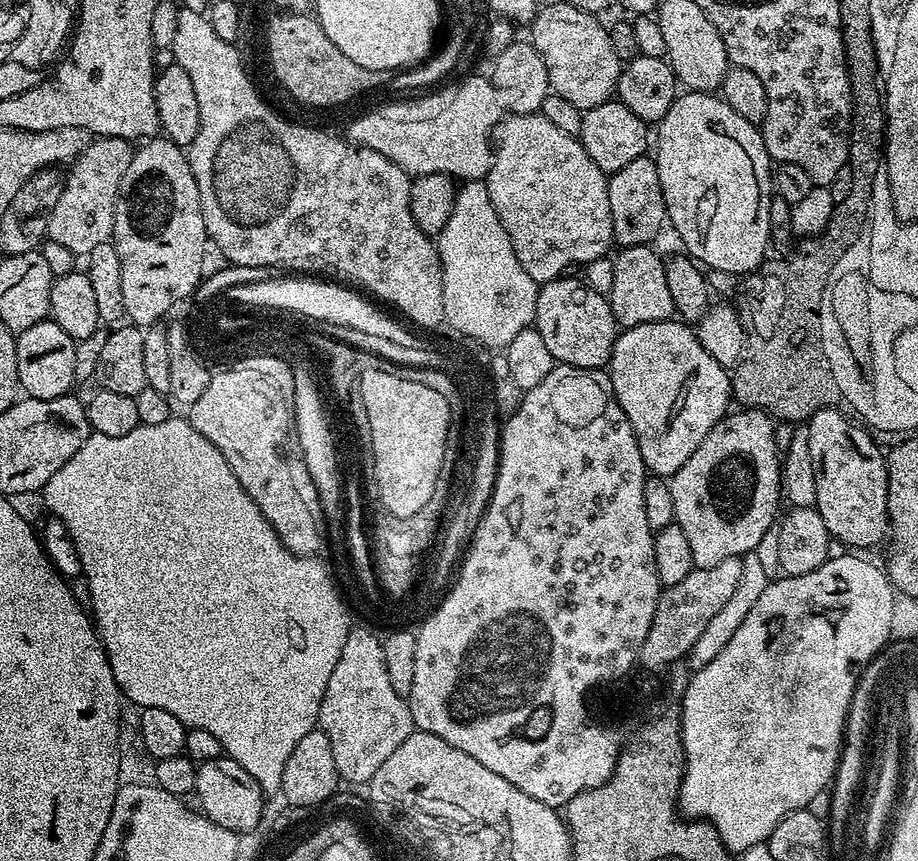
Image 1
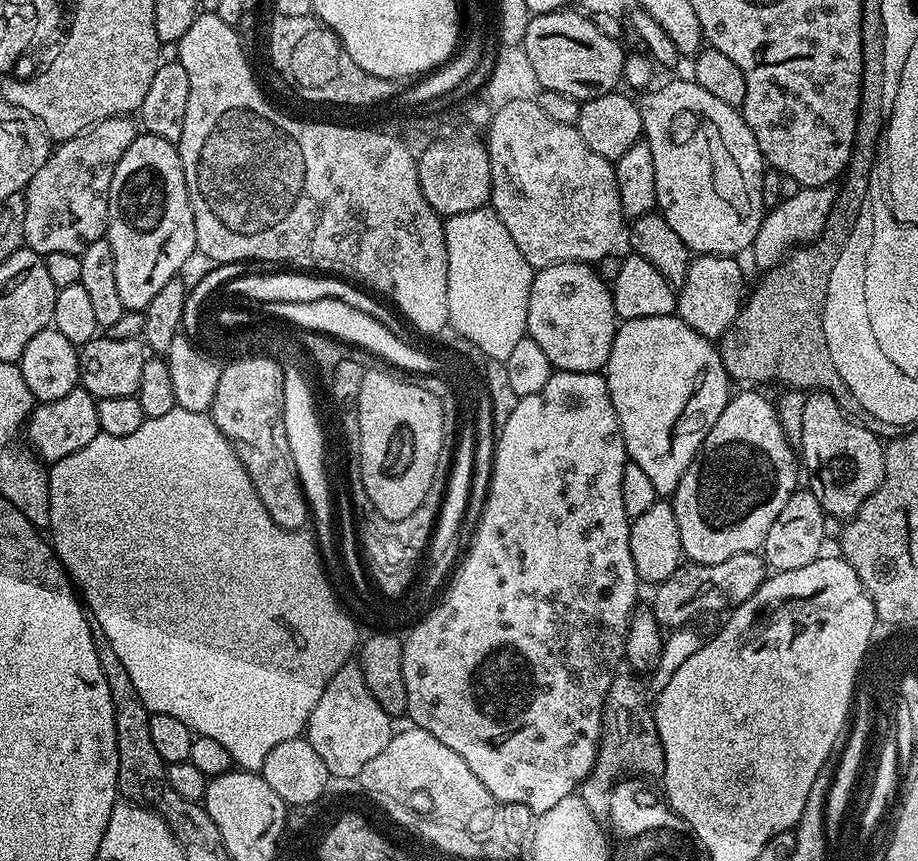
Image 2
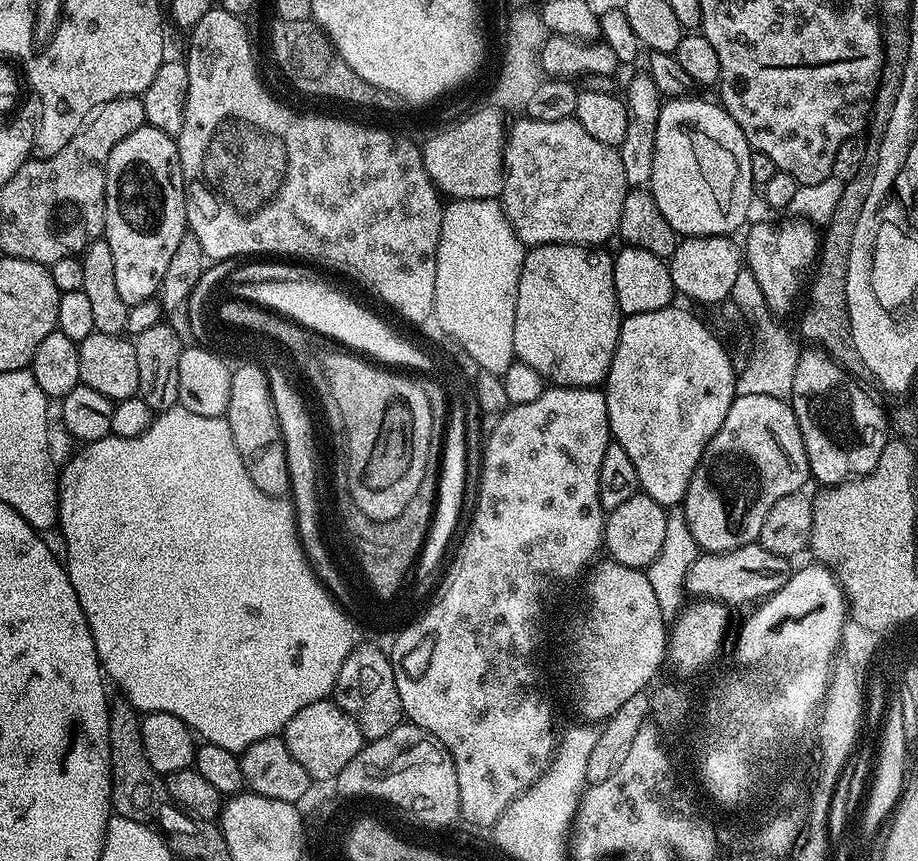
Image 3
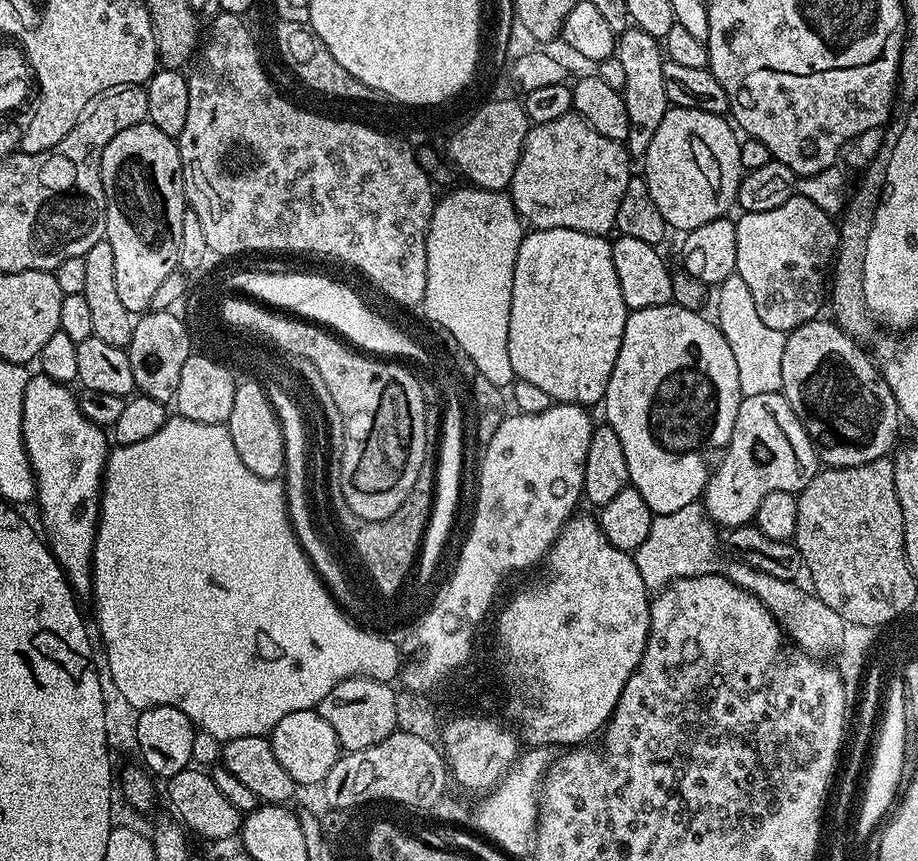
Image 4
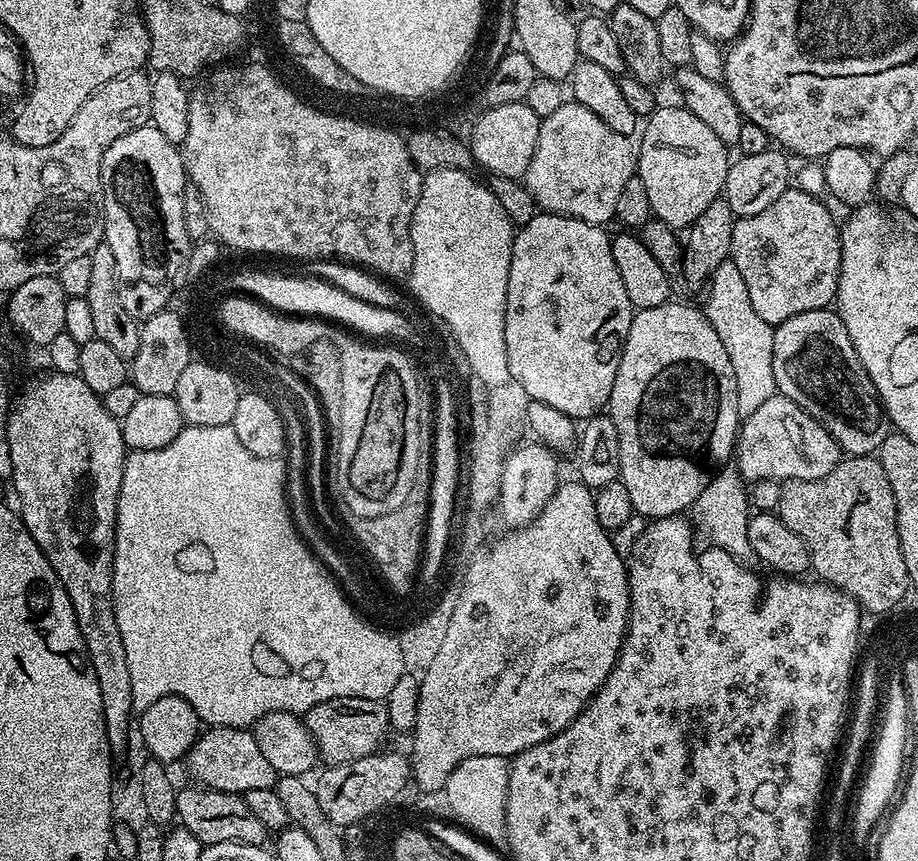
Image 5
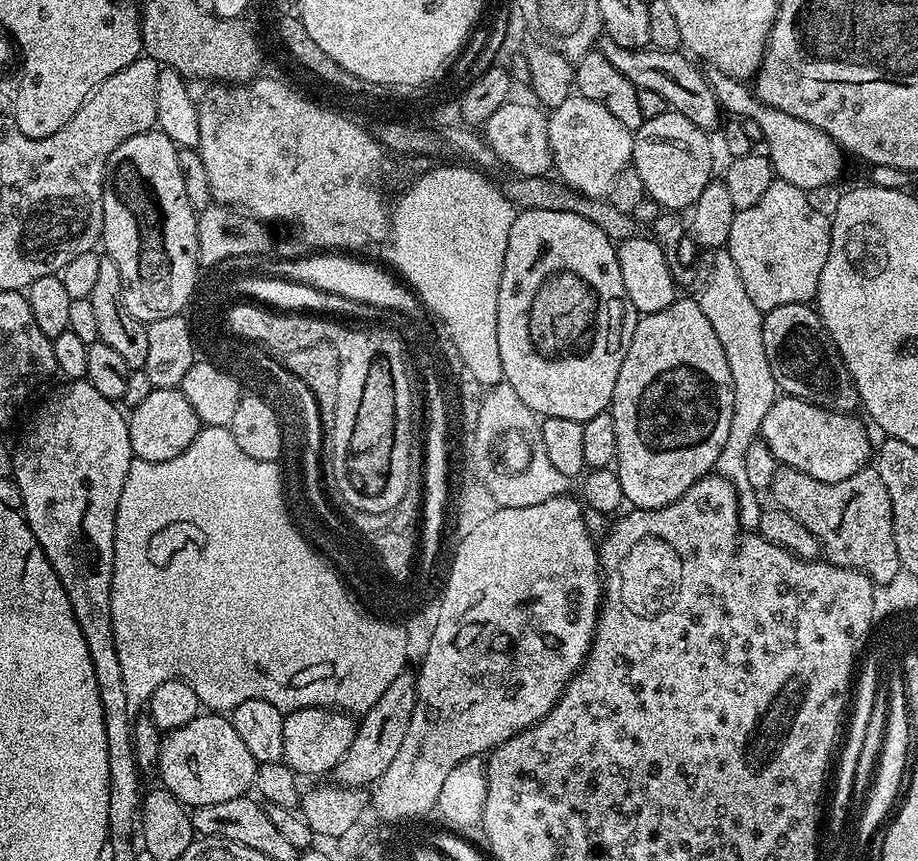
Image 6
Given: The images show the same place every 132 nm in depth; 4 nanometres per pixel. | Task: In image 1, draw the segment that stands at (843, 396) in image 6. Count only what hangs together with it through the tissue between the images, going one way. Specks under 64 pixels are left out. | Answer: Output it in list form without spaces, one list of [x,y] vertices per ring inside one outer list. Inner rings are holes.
[[[835,407],[819,408],[807,420],[808,441],[810,442],[810,462],[814,462],[814,486],[818,486],[816,508],[826,522],[826,530],[833,541],[841,540],[848,550],[864,550],[875,544],[885,543],[889,535],[888,527],[888,465],[885,453],[867,436],[859,423],[851,424]]]

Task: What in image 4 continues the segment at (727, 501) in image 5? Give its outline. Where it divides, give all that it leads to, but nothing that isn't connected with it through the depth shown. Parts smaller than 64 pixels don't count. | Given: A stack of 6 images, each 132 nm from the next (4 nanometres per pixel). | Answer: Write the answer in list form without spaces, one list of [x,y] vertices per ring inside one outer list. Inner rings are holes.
[[[700,502],[682,506],[682,510],[674,510],[674,514],[653,515],[650,534],[646,534],[646,542],[642,542],[642,546],[638,546],[634,553],[638,574],[642,574],[644,585],[650,590],[659,590],[668,587],[673,580],[707,576],[719,569],[730,582],[754,594],[754,598],[758,598],[758,602],[770,610],[772,617],[790,637],[791,643],[801,651],[820,658],[825,655],[823,652],[832,652],[845,643],[840,616],[834,614],[834,610],[830,610],[826,602],[822,602],[807,587],[799,588],[799,583],[754,570],[739,558],[724,560],[720,564],[716,547],[722,544],[722,540],[716,537],[716,532],[717,525],[713,524],[708,511]],[[719,564],[720,568],[716,568]]]

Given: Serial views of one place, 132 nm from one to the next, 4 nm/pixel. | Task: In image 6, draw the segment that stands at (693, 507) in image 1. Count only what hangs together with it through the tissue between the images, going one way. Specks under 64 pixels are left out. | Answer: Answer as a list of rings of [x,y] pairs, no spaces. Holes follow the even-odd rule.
[[[784,394],[777,398],[774,406],[770,406],[766,418],[762,418],[758,436],[770,450],[770,454],[774,454],[777,465],[802,470],[802,474],[810,474],[810,478],[818,478],[818,482],[842,482],[861,472],[874,456],[874,440],[872,444],[864,429],[865,421],[855,420],[856,418],[847,412],[831,412],[821,404],[811,404],[809,400]]]

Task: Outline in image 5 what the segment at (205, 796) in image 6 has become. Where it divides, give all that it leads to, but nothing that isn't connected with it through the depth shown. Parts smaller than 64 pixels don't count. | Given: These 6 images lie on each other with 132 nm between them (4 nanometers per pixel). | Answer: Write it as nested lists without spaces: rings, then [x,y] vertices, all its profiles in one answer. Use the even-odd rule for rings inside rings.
[[[209,727],[201,731],[200,737],[188,751],[186,765],[197,785],[212,789],[213,792],[234,792],[243,794],[246,790],[275,788],[278,773],[264,757],[251,731],[242,728]]]

